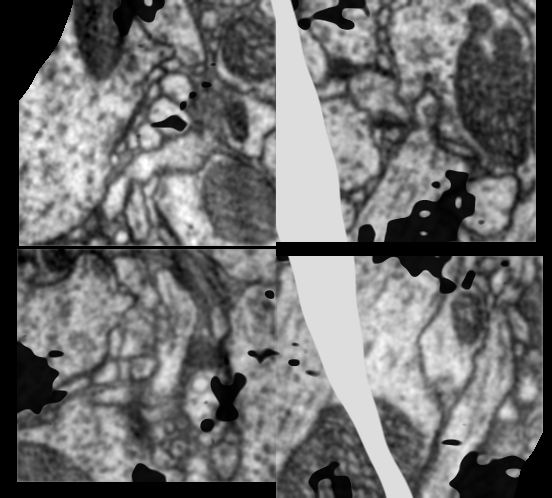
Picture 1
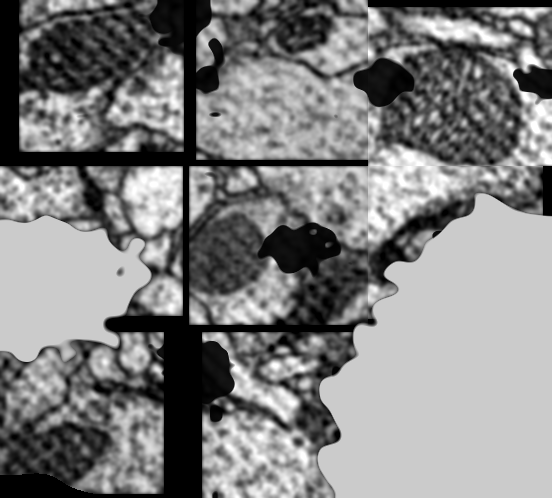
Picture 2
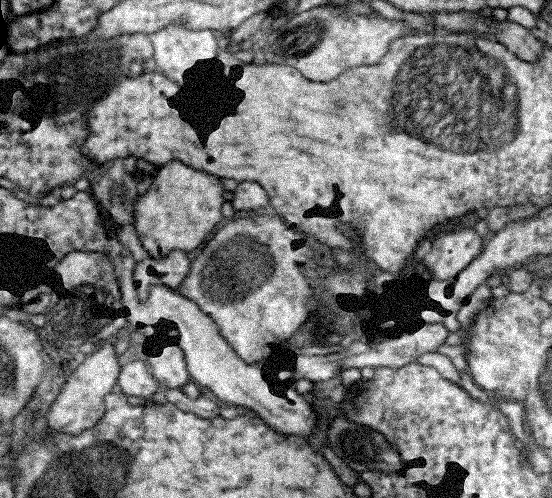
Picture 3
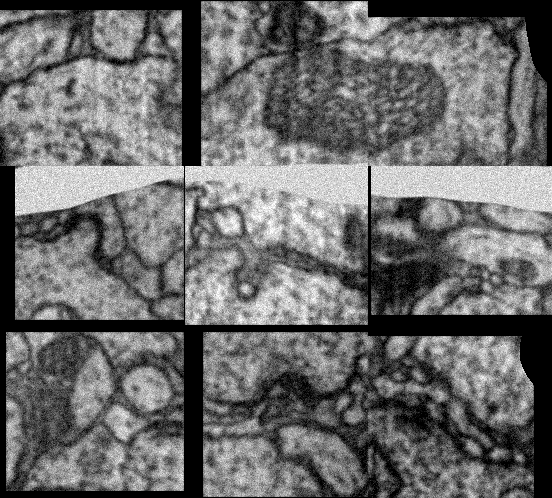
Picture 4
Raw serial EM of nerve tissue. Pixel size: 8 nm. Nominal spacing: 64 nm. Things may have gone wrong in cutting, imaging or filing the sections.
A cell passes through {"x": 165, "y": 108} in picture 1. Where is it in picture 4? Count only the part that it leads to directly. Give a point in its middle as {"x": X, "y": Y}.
{"x": 149, "y": 388}

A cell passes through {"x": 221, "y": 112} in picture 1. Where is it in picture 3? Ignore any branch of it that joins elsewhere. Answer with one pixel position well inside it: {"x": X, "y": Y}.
{"x": 174, "y": 268}

